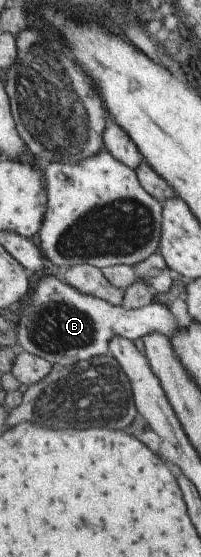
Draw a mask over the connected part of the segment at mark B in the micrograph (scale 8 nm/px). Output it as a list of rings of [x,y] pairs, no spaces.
[[[46,275],[35,278],[33,291],[19,305],[17,321],[19,343],[24,351],[65,367],[93,359],[100,354],[108,354],[110,342],[118,336],[128,340],[143,339],[145,336],[162,332],[170,337],[178,334],[180,322],[164,304],[155,300],[144,308],[126,310],[123,306],[114,306],[98,296],[80,292],[67,281],[62,282],[56,276]]]

